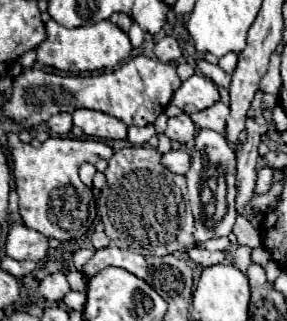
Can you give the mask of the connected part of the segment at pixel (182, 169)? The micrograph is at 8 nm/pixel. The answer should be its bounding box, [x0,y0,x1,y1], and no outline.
[162,149,190,175]

